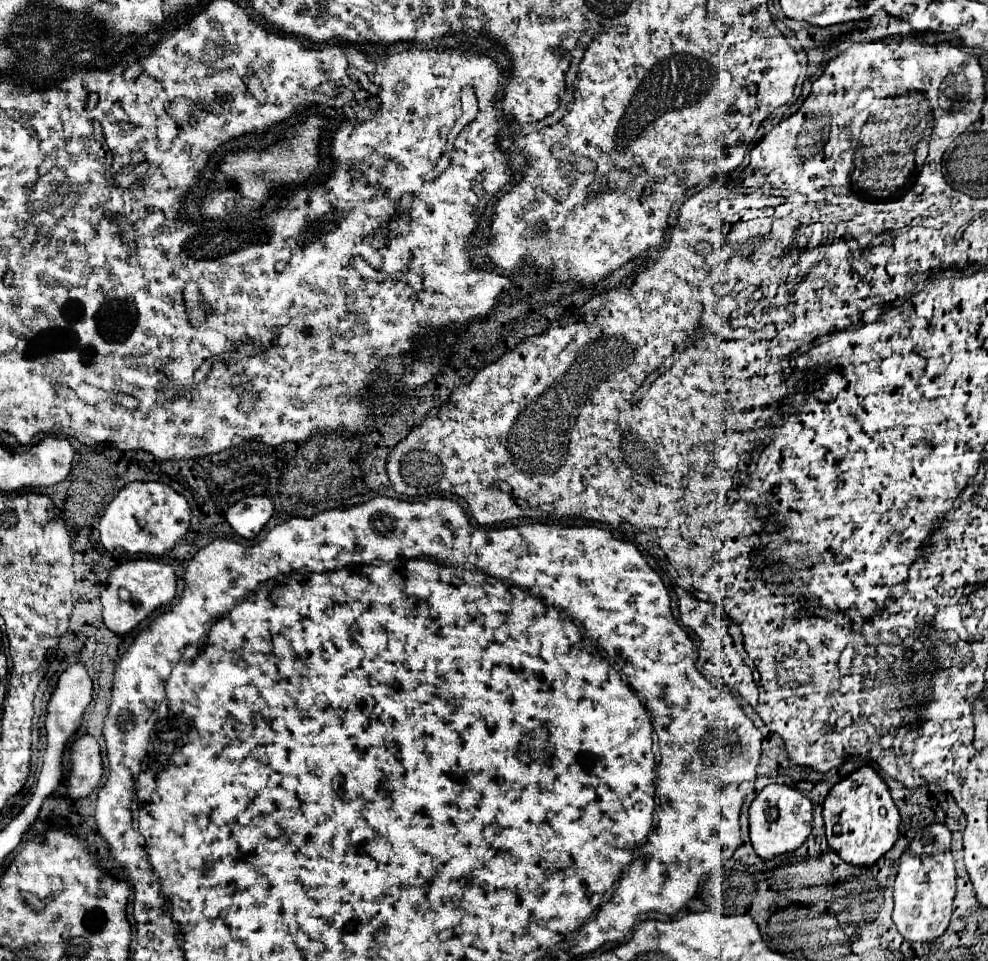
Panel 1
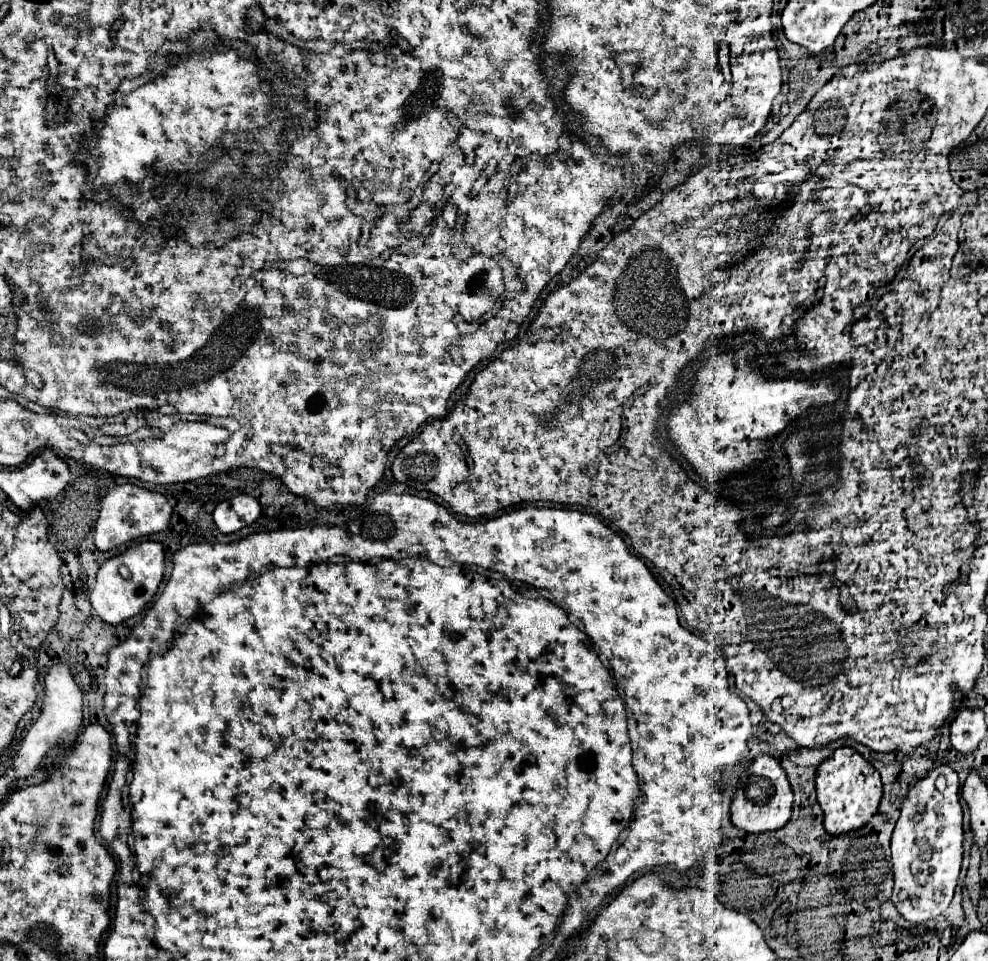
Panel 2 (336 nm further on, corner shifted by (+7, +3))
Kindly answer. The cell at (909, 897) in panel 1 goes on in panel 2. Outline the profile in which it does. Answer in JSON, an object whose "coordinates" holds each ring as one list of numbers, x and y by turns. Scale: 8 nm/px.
{"coordinates":[[948,765,932,769,916,787,910,789,902,803,900,819,892,833,892,871,894,893,892,903,910,923,922,923,944,913,952,901,962,865,962,807,958,803,958,775]]}

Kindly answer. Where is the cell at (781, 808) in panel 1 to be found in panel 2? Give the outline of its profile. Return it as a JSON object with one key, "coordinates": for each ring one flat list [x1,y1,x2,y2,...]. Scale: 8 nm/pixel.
{"coordinates":[[760,755,752,761,746,771,746,779,742,781,736,797,732,801,732,823,746,833,764,833,782,829,792,815,792,789,786,779,780,763,770,755]]}

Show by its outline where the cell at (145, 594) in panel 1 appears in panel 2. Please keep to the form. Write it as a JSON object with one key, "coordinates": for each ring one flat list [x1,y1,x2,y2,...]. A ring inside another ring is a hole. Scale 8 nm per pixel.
{"coordinates":[[156,541,138,543,138,545,122,551,120,555,108,559,98,569,96,587,90,593,90,603,92,603,94,611,98,613,98,617,110,625,118,625,118,623,138,615,158,591,162,577,164,577,164,563,166,563,164,547],[120,567,126,567,130,575,124,577,120,573]]}

